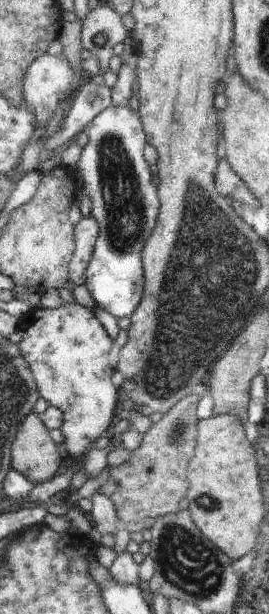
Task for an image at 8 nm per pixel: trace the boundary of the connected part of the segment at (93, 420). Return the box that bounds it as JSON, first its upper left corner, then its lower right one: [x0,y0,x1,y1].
[18,302,120,463]

